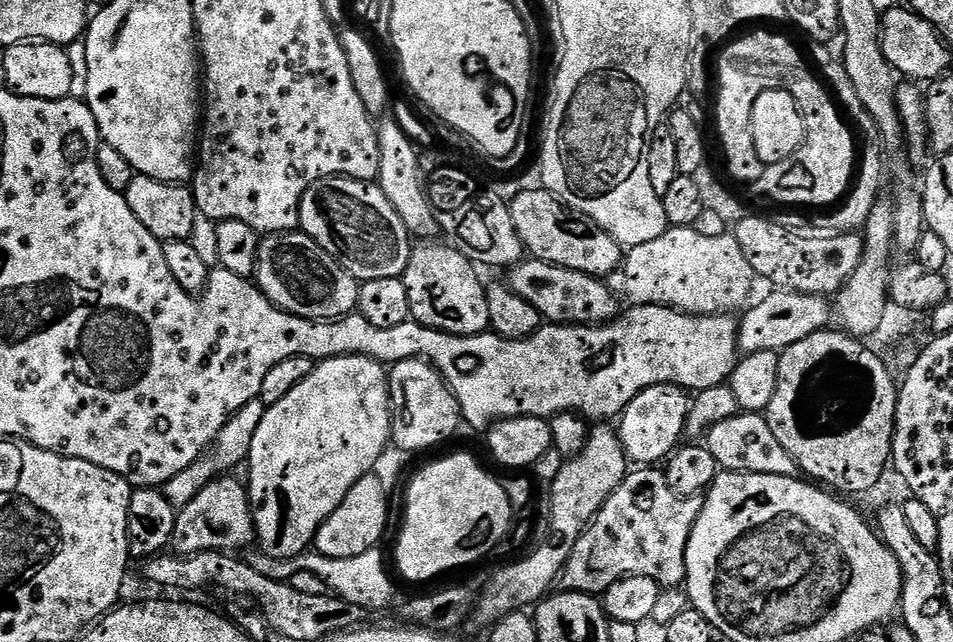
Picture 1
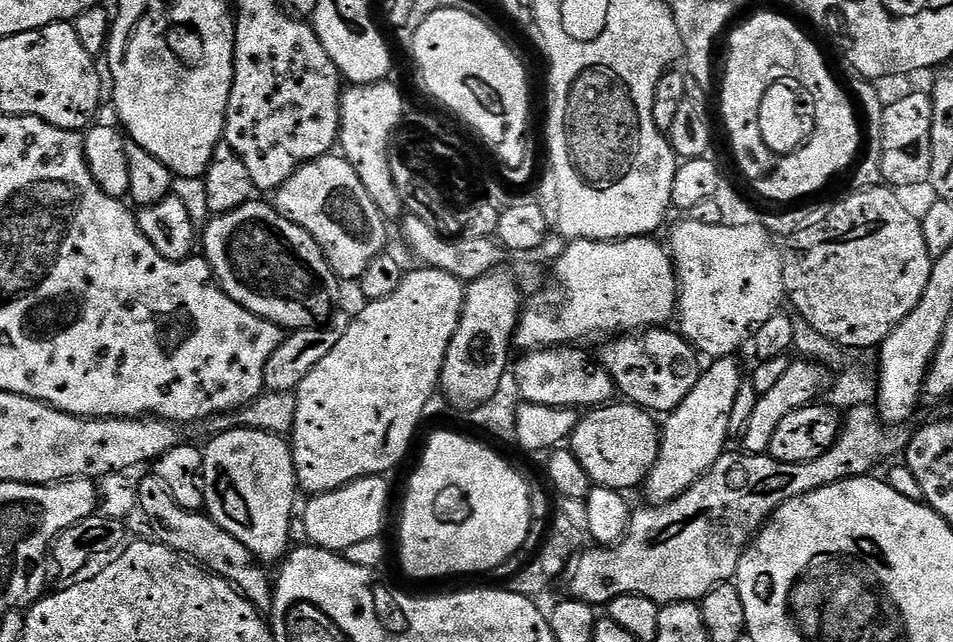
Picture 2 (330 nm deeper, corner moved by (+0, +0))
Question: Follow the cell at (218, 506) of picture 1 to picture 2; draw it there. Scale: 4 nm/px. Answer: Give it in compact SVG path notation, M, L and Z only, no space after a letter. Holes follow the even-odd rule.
M235 428L211 438L203 449L207 515L265 565L283 561L291 545L292 514L300 492L291 445L283 436L253 428Z

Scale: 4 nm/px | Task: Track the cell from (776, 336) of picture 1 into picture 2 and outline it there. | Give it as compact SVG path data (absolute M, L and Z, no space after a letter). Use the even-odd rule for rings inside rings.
M722 356L711 361L712 364L703 369L700 374L700 380L690 390L690 394L686 394L686 398L682 398L682 402L673 412L667 413L666 419L663 421L660 429L660 449L658 450L658 458L654 462L654 466L650 470L647 480L642 485L642 493L649 505L665 504L674 498L678 498L690 486L694 486L694 482L698 482L698 478L702 478L710 470L710 466L714 466L714 462L718 462L718 458L723 456L729 447L730 437L730 410L734 410L734 398L738 398L738 390L742 383L740 377L739 359Z

